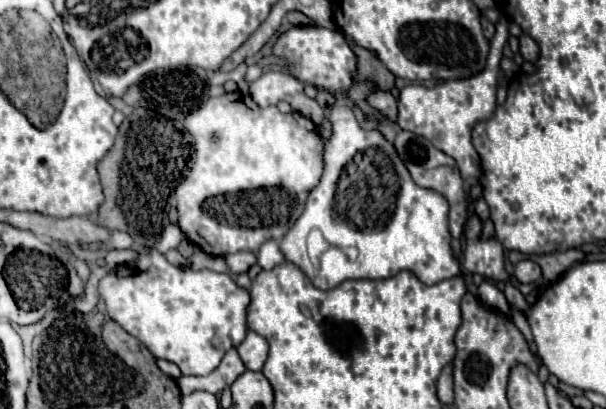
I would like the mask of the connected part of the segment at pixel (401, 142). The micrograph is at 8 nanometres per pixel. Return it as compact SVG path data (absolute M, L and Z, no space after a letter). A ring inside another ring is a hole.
M404 130L396 136L394 148L396 148L398 156L402 158L402 162L406 164L406 168L410 170L410 174L418 186L432 188L432 190L436 190L448 198L448 202L450 202L450 212L448 212L450 234L452 234L452 238L462 238L464 226L468 220L468 204L466 204L464 182L462 182L462 176L458 172L456 162L450 156L442 154L442 150L438 150L430 140L416 136L416 134L410 134L410 132L404 132Z

